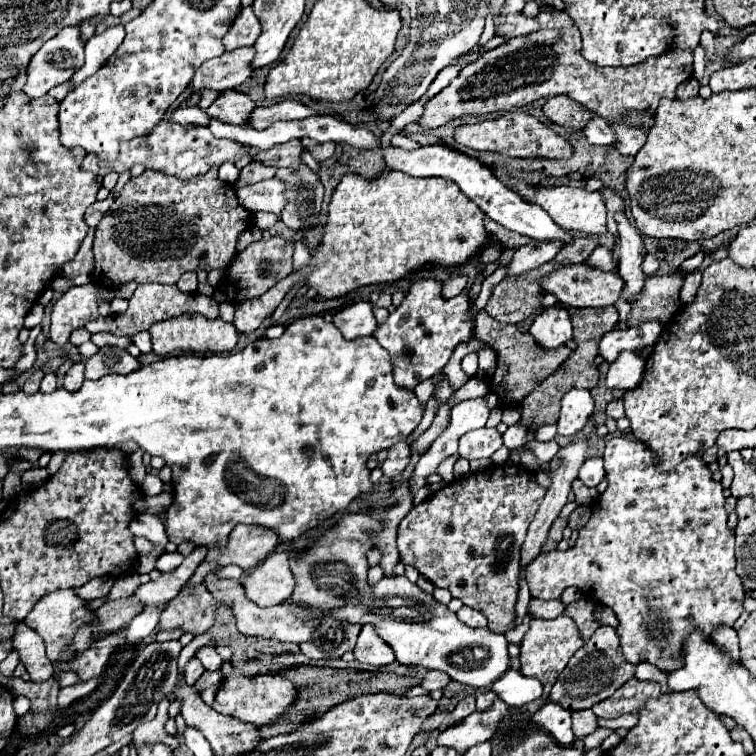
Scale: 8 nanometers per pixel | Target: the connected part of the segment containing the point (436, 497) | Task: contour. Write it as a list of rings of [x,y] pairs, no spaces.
[[[509,461],[503,465],[491,465],[485,471],[463,479],[455,479],[437,493],[429,495],[421,505],[413,507],[399,523],[397,547],[401,561],[413,565],[433,585],[447,589],[465,605],[481,611],[489,619],[489,629],[493,633],[507,633],[515,627],[515,603],[519,591],[517,581],[521,567],[519,551],[543,495],[545,489],[535,481],[535,473]]]

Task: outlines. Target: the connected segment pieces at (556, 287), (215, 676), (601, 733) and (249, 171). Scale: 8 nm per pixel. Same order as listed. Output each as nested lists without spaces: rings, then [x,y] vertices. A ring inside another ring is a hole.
[[[561,265],[543,279],[543,289],[555,293],[559,303],[567,307],[607,307],[613,305],[623,289],[623,281],[617,273],[605,273],[599,269],[591,269],[587,265]]]
[[[205,671],[199,679],[197,679],[197,683],[193,685],[193,687],[211,687],[211,685],[217,685],[217,683],[221,683],[221,671]]]
[[[599,727],[594,733],[583,739],[585,750],[591,750],[601,746],[603,741],[611,734],[613,730]]]
[[[251,161],[249,165],[245,165],[239,173],[239,179],[237,179],[237,187],[245,187],[245,185],[251,185],[251,183],[259,183],[259,181],[265,181],[265,179],[271,179],[275,175],[275,167],[265,167],[257,161]]]

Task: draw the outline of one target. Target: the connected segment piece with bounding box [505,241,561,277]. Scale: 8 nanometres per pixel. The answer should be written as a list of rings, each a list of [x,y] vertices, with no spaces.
[[[533,241],[529,245],[519,247],[513,253],[513,259],[505,265],[507,267],[507,275],[505,277],[517,277],[517,273],[527,273],[527,271],[551,261],[557,255],[559,249],[561,249],[559,241],[553,241],[553,243]]]

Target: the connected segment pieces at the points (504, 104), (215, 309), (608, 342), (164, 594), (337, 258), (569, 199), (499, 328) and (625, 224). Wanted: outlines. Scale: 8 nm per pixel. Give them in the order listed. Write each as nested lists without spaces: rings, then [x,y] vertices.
[[[543,11],[537,15],[537,21],[541,21],[541,29],[537,33],[513,37],[513,41],[507,41],[483,53],[477,61],[465,65],[457,79],[453,79],[441,93],[425,101],[423,115],[417,119],[417,123],[421,127],[435,129],[457,117],[481,117],[495,111],[511,111],[539,97],[563,93],[609,123],[613,133],[617,133],[617,151],[623,155],[635,155],[647,139],[647,129],[625,125],[623,117],[631,111],[655,113],[663,97],[675,99],[677,85],[689,79],[693,73],[693,53],[667,51],[631,67],[597,67],[585,61],[585,57],[579,53],[581,35],[563,11]]]
[[[149,283],[149,285],[139,285],[135,289],[133,297],[129,299],[129,309],[123,315],[109,315],[109,317],[93,319],[85,325],[85,329],[89,333],[107,331],[107,333],[115,333],[115,335],[133,337],[139,331],[147,331],[157,321],[177,317],[177,315],[183,315],[183,313],[201,313],[207,319],[215,319],[219,315],[219,303],[215,301],[215,297],[207,297],[207,295],[201,295],[201,293],[183,293],[183,291],[177,289],[177,285]]]
[[[657,321],[641,323],[627,329],[613,329],[605,333],[599,345],[599,355],[603,355],[607,361],[615,361],[621,351],[639,351],[647,345],[655,345],[657,337],[661,335],[663,325]]]
[[[197,545],[193,549],[193,553],[187,555],[185,561],[177,569],[173,569],[171,573],[161,573],[161,577],[157,581],[149,581],[147,585],[141,585],[133,593],[133,599],[143,603],[143,607],[163,605],[163,603],[171,601],[179,593],[179,589],[189,581],[189,577],[195,573],[199,563],[205,559],[207,551],[209,551],[207,547]]]
[[[383,171],[373,179],[357,173],[347,173],[335,187],[335,193],[329,203],[327,223],[323,225],[321,243],[309,253],[309,261],[301,269],[291,271],[289,277],[279,281],[273,289],[263,293],[259,299],[235,305],[233,325],[239,333],[247,333],[247,335],[253,333],[267,317],[273,315],[273,311],[285,299],[285,295],[301,281],[305,281],[307,287],[315,289],[321,299],[335,299],[363,285],[397,283],[425,265],[441,265],[441,267],[465,265],[475,253],[485,249],[491,241],[491,235],[487,233],[483,221],[485,221],[485,213],[473,201],[469,201],[461,193],[461,189],[457,189],[455,181],[441,179],[441,177],[415,179],[399,171]]]
[[[517,179],[511,189],[525,199],[527,203],[537,203],[539,207],[543,207],[549,217],[561,225],[563,229],[575,231],[575,233],[585,233],[585,235],[605,235],[607,227],[605,227],[605,203],[599,195],[599,191],[585,191],[581,187],[543,187],[543,185],[529,185],[521,179]]]
[[[481,309],[475,317],[475,339],[483,341],[485,345],[493,347],[497,351],[497,367],[489,379],[489,391],[499,397],[499,405],[519,405],[545,377],[549,377],[571,353],[569,347],[561,345],[557,349],[541,349],[537,347],[537,341],[533,341],[531,333],[521,333],[515,325],[501,323],[485,313]]]
[[[619,211],[615,215],[615,219],[619,225],[619,249],[621,249],[617,273],[625,279],[625,299],[631,301],[641,293],[641,289],[645,285],[645,275],[641,271],[645,247],[643,247],[641,233],[635,227],[631,227],[631,223],[627,221],[627,215],[623,211]]]

